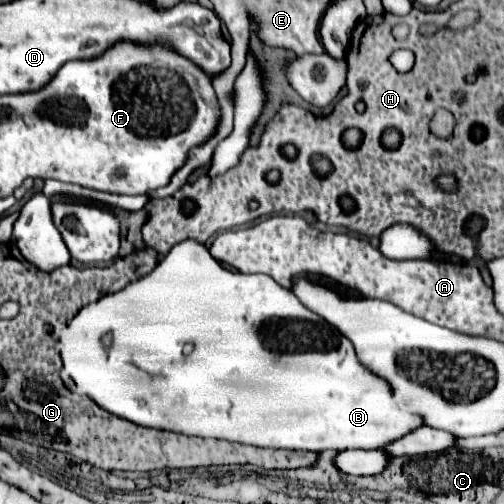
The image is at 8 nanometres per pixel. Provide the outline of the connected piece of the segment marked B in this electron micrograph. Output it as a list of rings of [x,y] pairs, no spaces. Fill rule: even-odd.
[[[183,240],[175,244],[153,272],[135,280],[133,284],[129,284],[119,292],[107,294],[101,300],[81,308],[79,314],[69,324],[69,330],[63,334],[59,350],[63,356],[63,368],[71,374],[75,384],[83,392],[87,392],[103,410],[141,426],[161,428],[187,436],[231,440],[231,442],[263,446],[263,448],[289,448],[289,450],[311,450],[311,452],[323,452],[329,448],[375,450],[393,444],[401,440],[401,436],[407,436],[409,432],[425,426],[421,416],[403,410],[401,402],[397,402],[397,396],[387,380],[381,380],[381,376],[373,374],[357,360],[357,354],[353,352],[353,344],[349,344],[349,340],[345,340],[345,336],[341,336],[341,332],[337,332],[337,328],[333,328],[327,320],[305,308],[291,290],[279,286],[273,278],[265,274],[241,274],[221,268],[219,262],[209,254],[207,246],[201,244],[199,240]],[[109,330],[113,334],[113,346],[109,352],[105,352],[101,348],[101,334]]]

